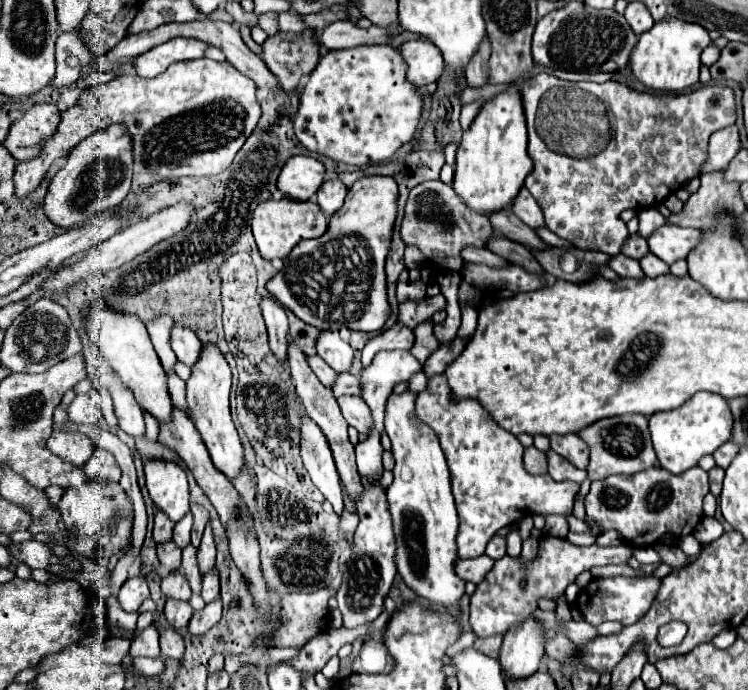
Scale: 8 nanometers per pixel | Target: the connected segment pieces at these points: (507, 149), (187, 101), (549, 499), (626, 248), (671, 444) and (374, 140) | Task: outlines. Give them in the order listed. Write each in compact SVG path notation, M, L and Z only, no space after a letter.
M512 84L504 92L484 102L480 114L464 132L456 152L456 172L452 186L474 212L490 214L512 204L530 170L532 160L526 150L524 106L520 102L518 86Z
M198 58L192 62L172 64L164 74L156 78L140 78L140 76L118 76L106 84L86 88L78 102L72 108L60 112L60 126L56 134L44 142L44 150L28 160L18 162L14 172L16 196L26 198L46 176L48 168L66 152L70 152L80 140L94 134L96 130L108 128L110 124L124 124L134 140L134 158L142 160L150 170L154 170L160 178L172 180L180 176L210 176L224 172L236 152L244 146L246 138L252 134L260 118L260 104L256 102L256 84L240 74L228 62L216 62L210 58Z
M444 374L432 376L428 388L418 394L416 416L426 422L438 436L446 462L450 468L452 496L456 500L456 510L460 518L458 526L458 558L476 558L484 554L488 540L504 526L520 522L526 514L560 514L570 516L574 506L574 496L580 488L576 482L556 482L550 476L532 476L526 472L522 462L524 446L514 434L500 430L480 402L464 400L452 402L452 392L448 390L448 380Z
M630 234L628 242L624 242L624 246L622 246L622 254L636 258L636 260L640 260L646 252L648 252L648 244L640 234Z
M698 392L686 404L676 410L652 414L650 418L650 434L654 442L654 450L662 468L672 474L682 474L684 470L698 464L698 460L706 454L712 454L732 436L732 412L726 398L718 394Z
M390 44L326 52L300 94L294 130L302 146L354 166L388 160L412 140L422 114L420 88L406 80L406 70L400 48Z

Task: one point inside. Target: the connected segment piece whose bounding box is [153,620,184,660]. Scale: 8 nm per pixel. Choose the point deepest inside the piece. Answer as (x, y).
(172, 644)

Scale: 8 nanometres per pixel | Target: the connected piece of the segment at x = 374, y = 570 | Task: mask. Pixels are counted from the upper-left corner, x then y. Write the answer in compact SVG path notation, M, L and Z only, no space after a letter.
M370 482L364 486L360 498L356 498L360 524L354 532L354 554L346 564L342 586L336 594L338 608L344 618L344 626L360 626L372 622L382 612L384 596L388 594L396 576L396 538L392 530L392 516L388 514L386 490L380 482Z

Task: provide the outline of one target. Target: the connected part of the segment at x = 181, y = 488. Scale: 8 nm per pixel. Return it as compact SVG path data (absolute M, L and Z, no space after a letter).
M144 458L142 462L150 498L172 518L172 522L178 522L190 510L186 472L172 460Z

